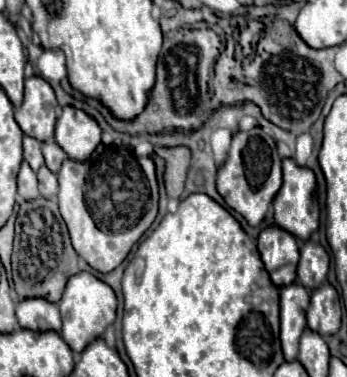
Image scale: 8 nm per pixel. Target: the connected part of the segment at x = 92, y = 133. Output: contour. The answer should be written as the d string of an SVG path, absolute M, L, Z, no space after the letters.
M63 107L55 125L55 141L67 157L73 157L73 161L85 161L85 157L91 157L93 149L101 143L101 129L97 121L83 111Z

